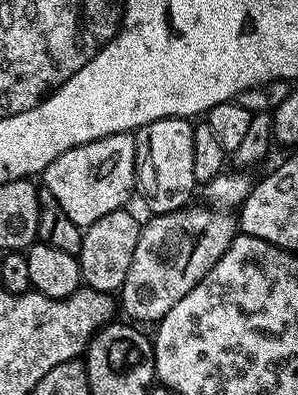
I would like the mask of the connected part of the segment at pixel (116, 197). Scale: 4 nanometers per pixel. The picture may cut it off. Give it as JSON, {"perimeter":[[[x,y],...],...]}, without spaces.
{"perimeter":[[[115,133],[109,137],[74,147],[70,151],[58,155],[58,159],[54,159],[54,163],[50,163],[44,168],[42,180],[44,180],[43,188],[50,195],[54,195],[54,199],[58,199],[58,207],[62,207],[62,211],[68,216],[70,223],[81,227],[90,226],[98,219],[102,219],[102,215],[110,215],[129,204],[128,196],[131,195],[132,189],[134,193],[136,185],[135,136],[132,133]]]}

